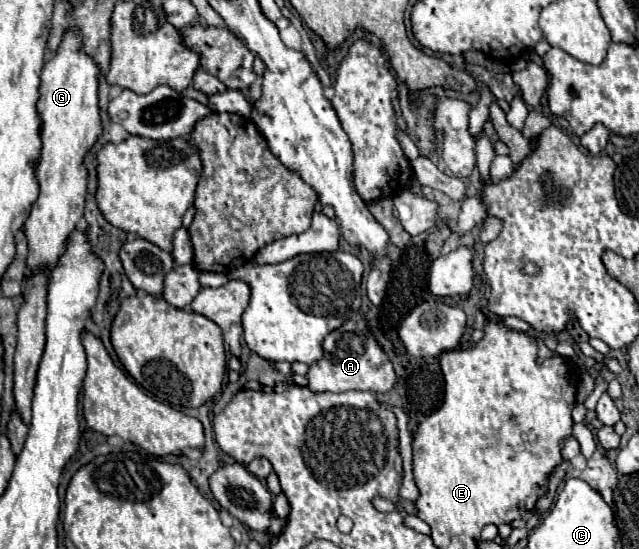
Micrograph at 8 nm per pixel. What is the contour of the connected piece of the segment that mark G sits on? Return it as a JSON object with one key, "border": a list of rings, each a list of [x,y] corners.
{"border":[[[66,28],[60,46],[52,54],[52,58],[42,68],[42,86],[40,86],[40,118],[44,122],[42,126],[42,156],[36,166],[36,176],[40,182],[40,196],[32,204],[30,216],[26,220],[26,238],[28,238],[28,266],[32,262],[52,262],[52,268],[56,266],[56,258],[60,258],[60,250],[64,250],[64,242],[68,240],[68,230],[78,224],[78,220],[84,214],[84,196],[86,196],[86,180],[88,170],[84,166],[84,156],[88,150],[96,144],[96,140],[102,136],[102,118],[98,108],[98,76],[100,66],[92,56],[84,52],[82,36],[78,28]]]}

